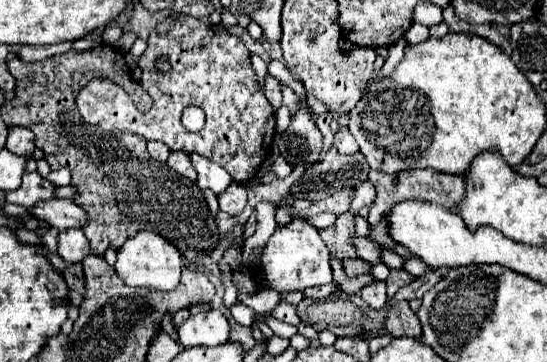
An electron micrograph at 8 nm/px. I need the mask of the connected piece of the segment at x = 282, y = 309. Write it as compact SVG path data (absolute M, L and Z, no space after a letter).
M281 301L281 303L275 307L273 317L277 317L279 321L285 321L285 323L291 323L291 325L299 325L299 323L301 323L301 319L299 319L299 315L297 315L297 307L291 305L291 303L285 303L285 301Z

